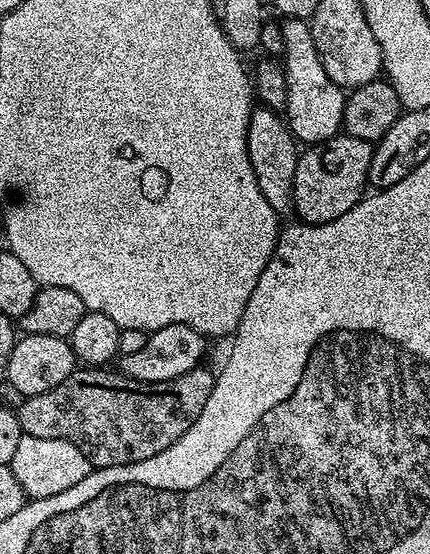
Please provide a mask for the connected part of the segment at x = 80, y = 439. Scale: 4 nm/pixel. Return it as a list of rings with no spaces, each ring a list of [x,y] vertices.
[[[201,365],[176,380],[141,382],[110,368],[75,368],[64,384],[17,403],[20,428],[28,436],[70,441],[94,468],[136,464],[164,452],[196,424],[216,377],[206,369]]]

